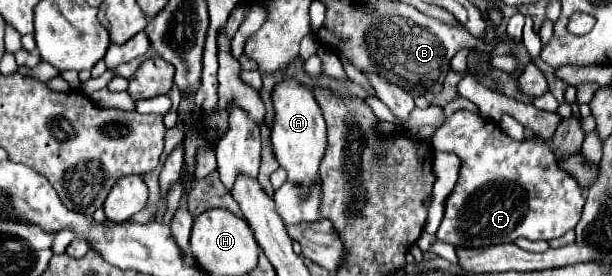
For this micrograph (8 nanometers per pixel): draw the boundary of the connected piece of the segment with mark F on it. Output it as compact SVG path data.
M458 110L436 130L432 144L436 150L456 154L462 162L454 192L444 202L444 218L436 232L440 242L448 242L456 248L484 248L494 244L510 244L522 236L528 240L552 240L578 224L584 206L582 190L576 180L558 168L548 142L536 140L534 136L516 142L494 122L488 122L468 110Z

